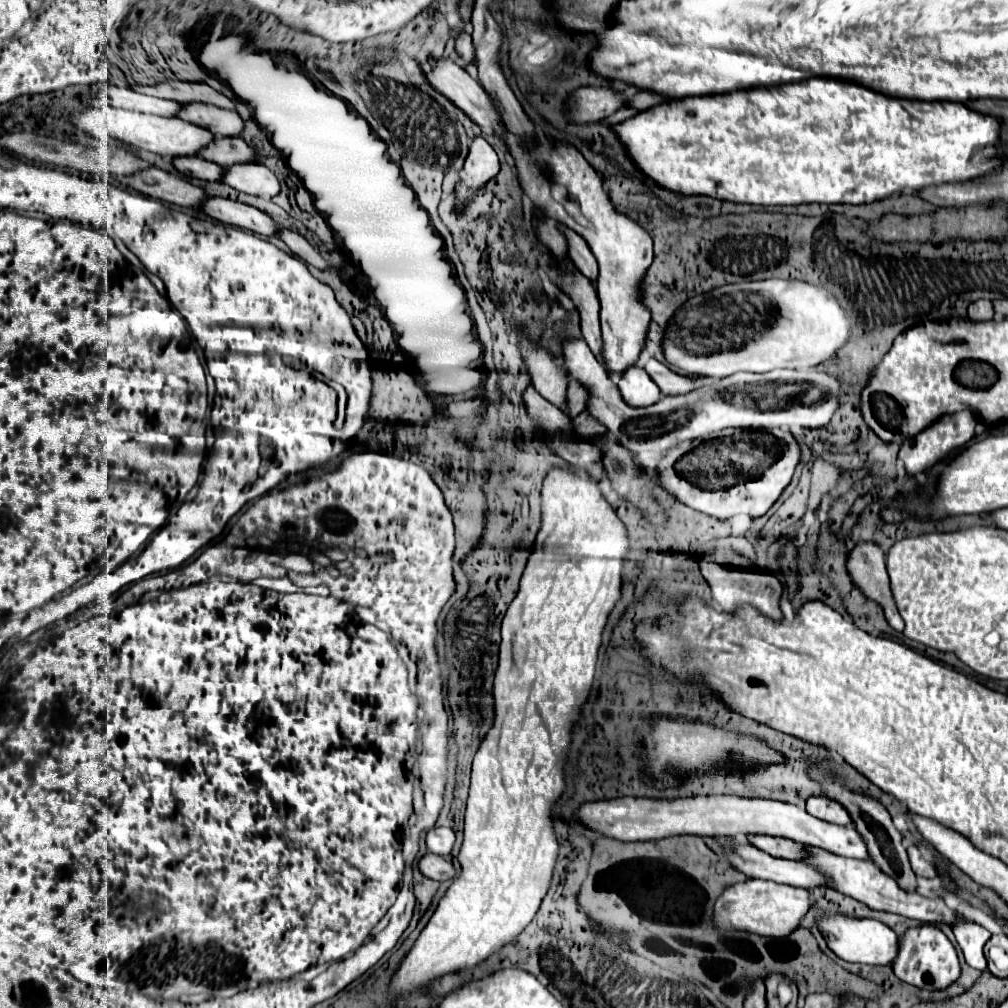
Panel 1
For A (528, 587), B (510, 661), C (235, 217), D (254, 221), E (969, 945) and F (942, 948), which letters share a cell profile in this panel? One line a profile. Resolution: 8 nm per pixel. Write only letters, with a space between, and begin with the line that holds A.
A B
C D
E
F

